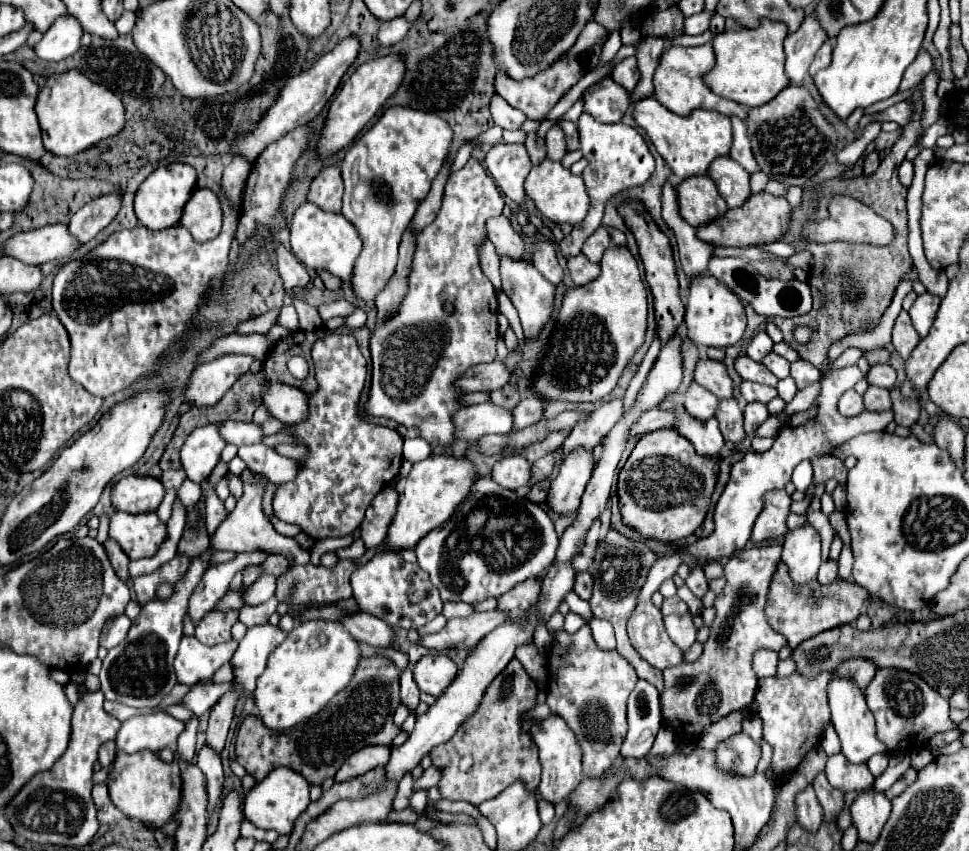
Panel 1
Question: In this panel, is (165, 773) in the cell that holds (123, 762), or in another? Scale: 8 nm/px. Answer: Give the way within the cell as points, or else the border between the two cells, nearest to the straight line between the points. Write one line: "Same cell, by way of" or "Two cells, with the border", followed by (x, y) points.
Same cell, by way of (144, 766)

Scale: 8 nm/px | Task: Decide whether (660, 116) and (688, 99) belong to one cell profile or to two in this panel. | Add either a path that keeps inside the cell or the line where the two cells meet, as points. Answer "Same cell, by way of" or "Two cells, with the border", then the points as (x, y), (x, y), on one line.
Two cells, with the border (653, 95), (665, 108), (683, 116), (688, 116), (696, 109), (705, 109), (716, 110), (730, 117)

